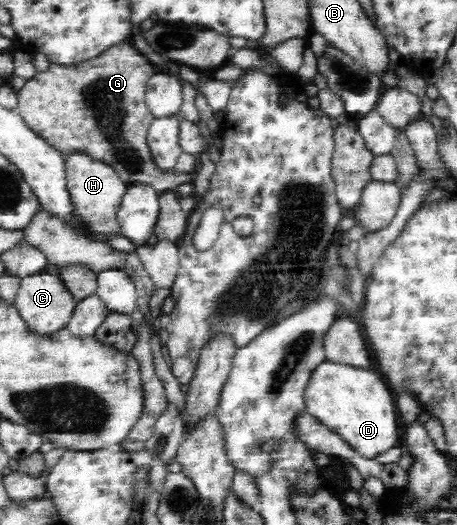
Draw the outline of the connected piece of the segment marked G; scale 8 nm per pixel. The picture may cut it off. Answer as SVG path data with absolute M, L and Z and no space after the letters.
M124 42L110 46L104 53L82 63L52 63L46 71L36 72L36 75L17 91L16 110L36 135L46 139L61 153L64 161L72 152L84 151L92 158L107 163L127 185L140 182L152 186L158 194L166 190L174 191L174 179L170 181L166 172L154 164L151 149L147 144L149 125L154 119L145 103L148 80L156 73L152 64L146 57L142 57L142 52L138 53L132 45Z

